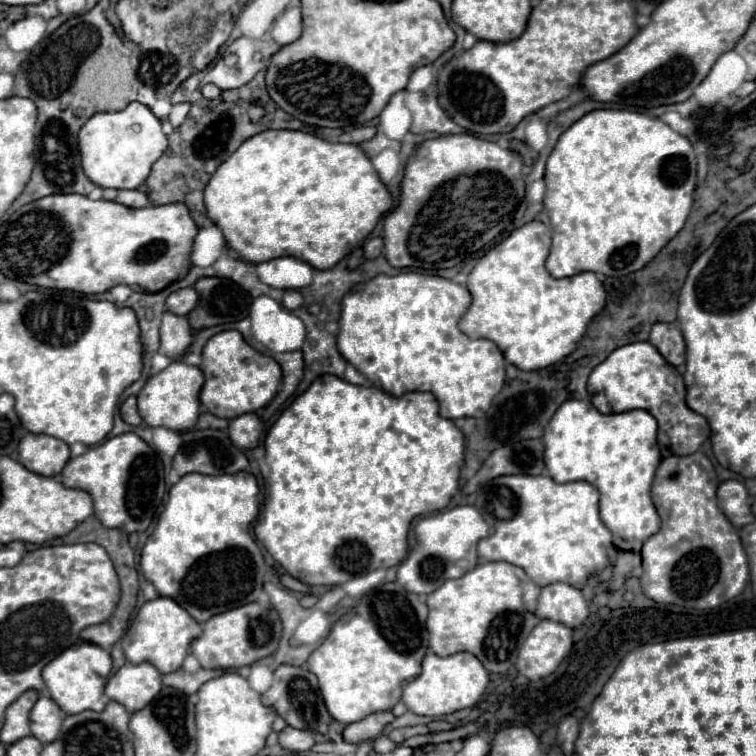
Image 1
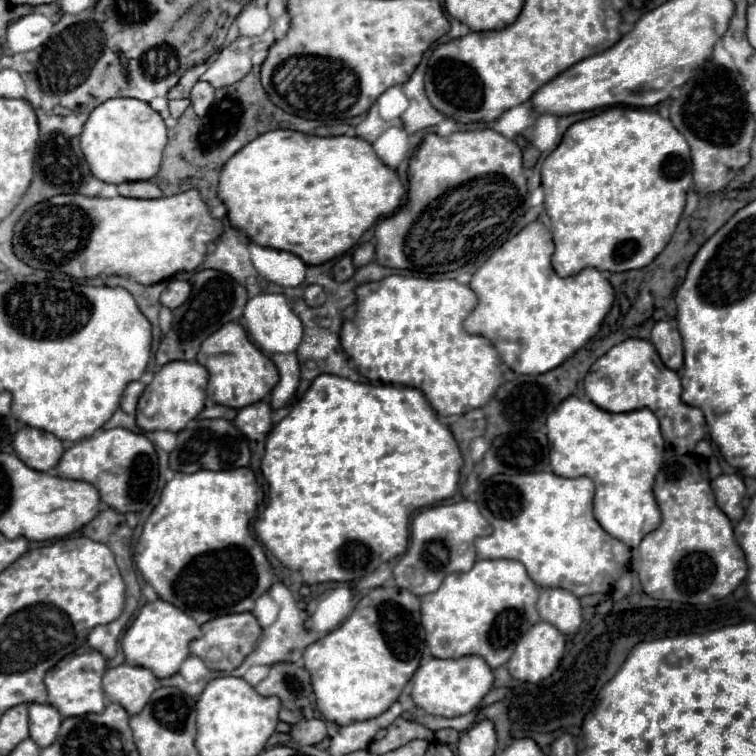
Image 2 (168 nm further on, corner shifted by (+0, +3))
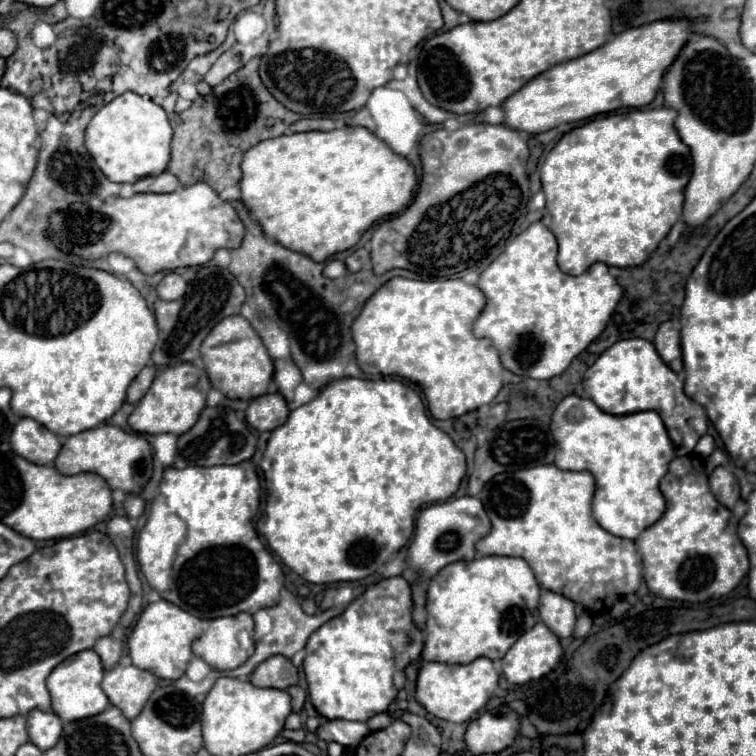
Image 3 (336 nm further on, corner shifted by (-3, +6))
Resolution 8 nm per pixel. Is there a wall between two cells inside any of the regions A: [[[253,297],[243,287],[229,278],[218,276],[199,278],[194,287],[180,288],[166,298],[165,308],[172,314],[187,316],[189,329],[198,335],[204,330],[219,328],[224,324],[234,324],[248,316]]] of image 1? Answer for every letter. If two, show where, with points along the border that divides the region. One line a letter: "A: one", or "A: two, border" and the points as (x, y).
A: two, border (193, 287), (196, 293), (196, 303), (187, 315)

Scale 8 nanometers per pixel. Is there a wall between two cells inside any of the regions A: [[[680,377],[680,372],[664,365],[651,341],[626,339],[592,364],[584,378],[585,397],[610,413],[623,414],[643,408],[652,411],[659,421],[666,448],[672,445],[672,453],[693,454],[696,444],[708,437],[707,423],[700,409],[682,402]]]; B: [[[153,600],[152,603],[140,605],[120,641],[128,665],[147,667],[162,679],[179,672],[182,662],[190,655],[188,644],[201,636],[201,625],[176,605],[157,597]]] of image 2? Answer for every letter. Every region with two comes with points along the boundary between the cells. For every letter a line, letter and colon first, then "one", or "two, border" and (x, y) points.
A: one
B: one

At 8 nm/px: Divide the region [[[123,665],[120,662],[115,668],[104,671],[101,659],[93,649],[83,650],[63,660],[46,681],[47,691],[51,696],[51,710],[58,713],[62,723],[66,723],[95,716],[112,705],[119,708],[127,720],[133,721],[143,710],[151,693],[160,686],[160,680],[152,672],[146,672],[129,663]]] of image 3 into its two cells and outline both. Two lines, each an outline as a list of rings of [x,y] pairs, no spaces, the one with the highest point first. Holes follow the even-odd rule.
[[[93,649],[83,650],[70,658],[63,660],[49,674],[46,685],[51,696],[51,710],[58,713],[62,723],[84,720],[107,710],[110,703],[107,695],[101,689],[104,678],[104,668],[101,659]]]
[[[118,663],[111,670],[104,671],[101,689],[107,695],[110,705],[121,710],[127,720],[133,721],[143,710],[151,693],[160,686],[160,680],[152,672]]]

